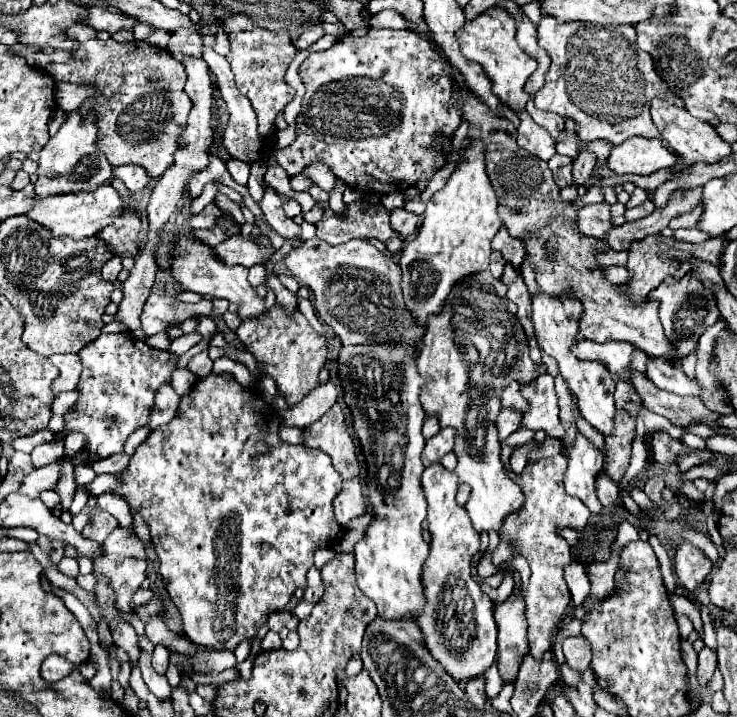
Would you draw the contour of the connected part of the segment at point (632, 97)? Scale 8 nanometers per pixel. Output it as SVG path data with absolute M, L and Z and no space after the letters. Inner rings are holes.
M543 14L541 22L537 24L537 42L541 48L545 48L551 56L551 66L545 74L545 84L543 88L535 94L535 106L539 110L545 110L545 112L555 112L559 116L565 116L565 118L573 118L577 122L577 130L579 130L579 138L585 140L585 142L591 142L591 140L599 140L599 138L605 138L613 144L623 144L627 138L631 136L645 136L645 138L661 138L659 136L659 130L655 128L653 120L651 120L651 114L649 114L649 102L657 96L657 98L665 98L677 106L683 106L681 98L677 98L671 90L669 90L669 84L655 72L655 66L653 66L653 56L649 52L643 52L639 46L637 46L637 34L635 34L635 26L621 26L621 28L613 28L613 34L609 36L595 36L597 34L597 26L595 24L589 24L589 22L581 22L581 20L575 20L575 22L557 22L557 18L549 16L549 14Z

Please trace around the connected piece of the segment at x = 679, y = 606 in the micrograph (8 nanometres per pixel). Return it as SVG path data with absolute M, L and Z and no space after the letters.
M671 594L671 602L673 602L673 610L675 614L687 614L693 624L695 624L695 630L703 636L705 630L703 630L703 620L701 620L701 610L687 598L687 596L677 596L677 594Z

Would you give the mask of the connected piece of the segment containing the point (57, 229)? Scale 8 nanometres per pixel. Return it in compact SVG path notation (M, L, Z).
M105 184L93 192L71 192L71 194L47 196L47 198L37 196L37 206L33 206L33 210L27 216L49 228L53 236L71 236L79 240L99 234L103 228L113 224L113 218L123 216L125 208L127 204L121 198L121 194L111 184Z

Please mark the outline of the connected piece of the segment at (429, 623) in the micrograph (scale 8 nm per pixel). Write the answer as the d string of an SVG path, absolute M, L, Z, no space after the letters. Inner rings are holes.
M435 462L425 468L421 484L429 504L427 522L431 532L431 552L423 570L427 604L423 614L417 618L417 624L425 634L425 646L429 646L429 652L445 664L449 674L457 680L469 680L485 674L497 658L497 624L493 618L495 604L471 576L481 536L469 522L467 510L455 502L459 480L453 470Z

